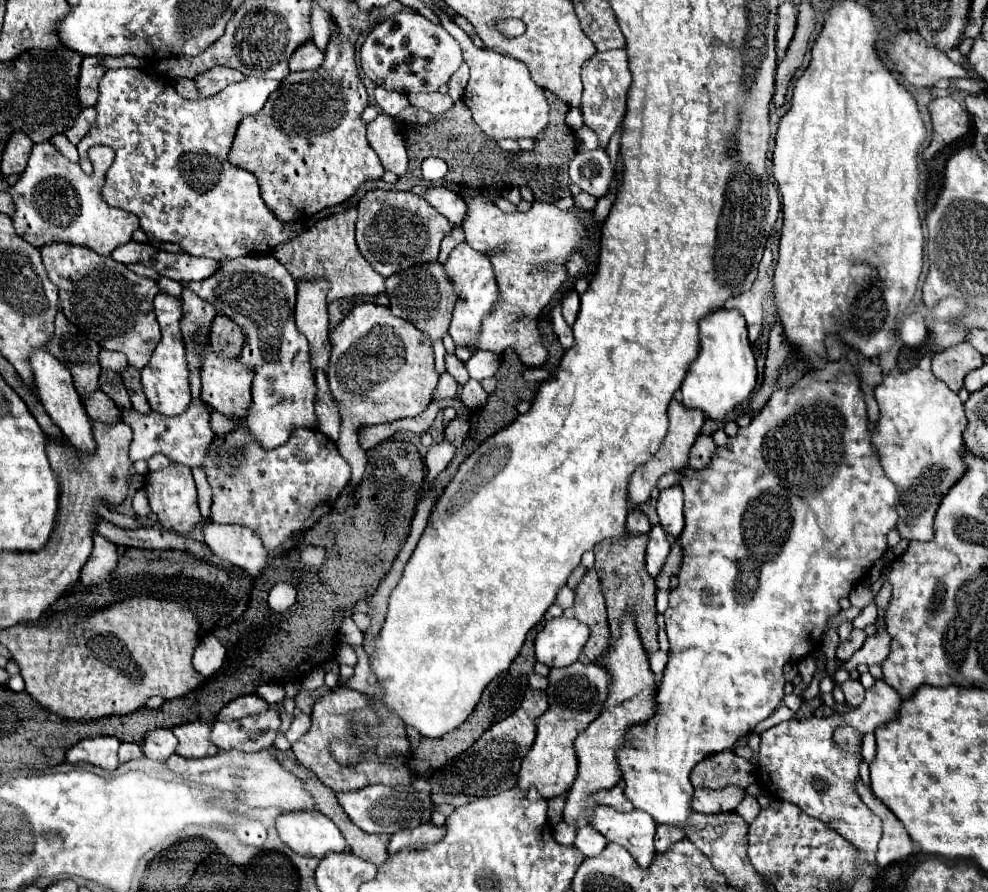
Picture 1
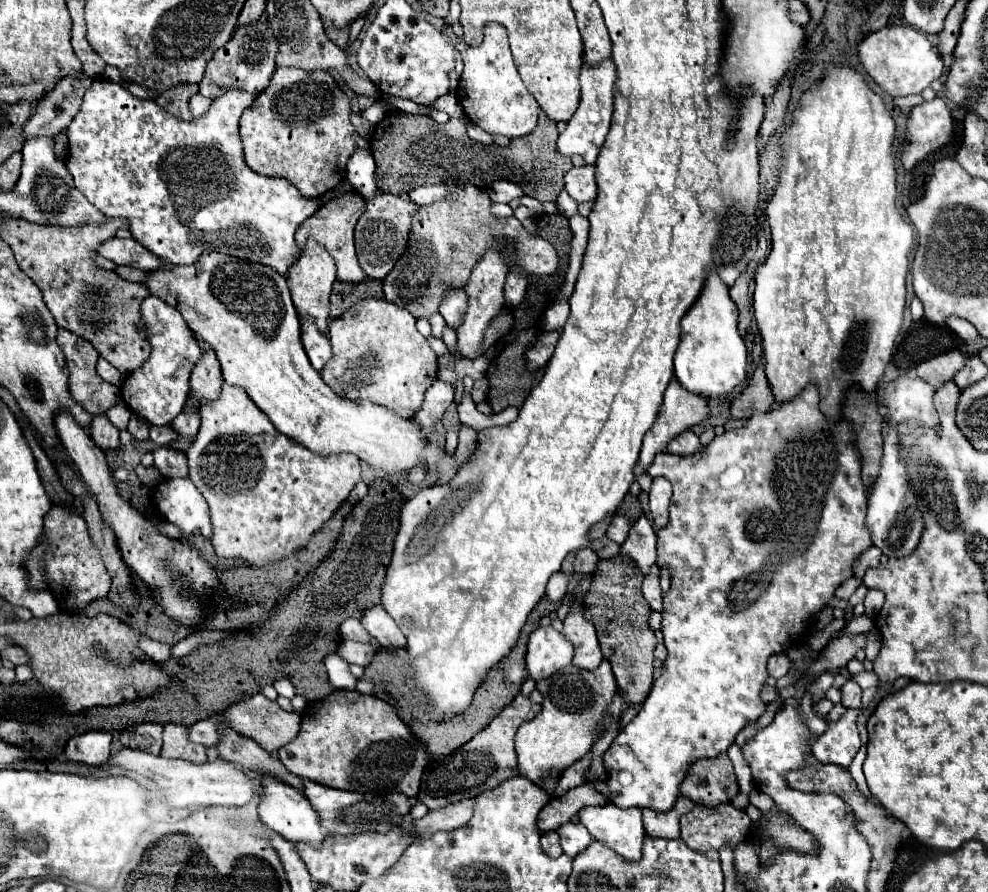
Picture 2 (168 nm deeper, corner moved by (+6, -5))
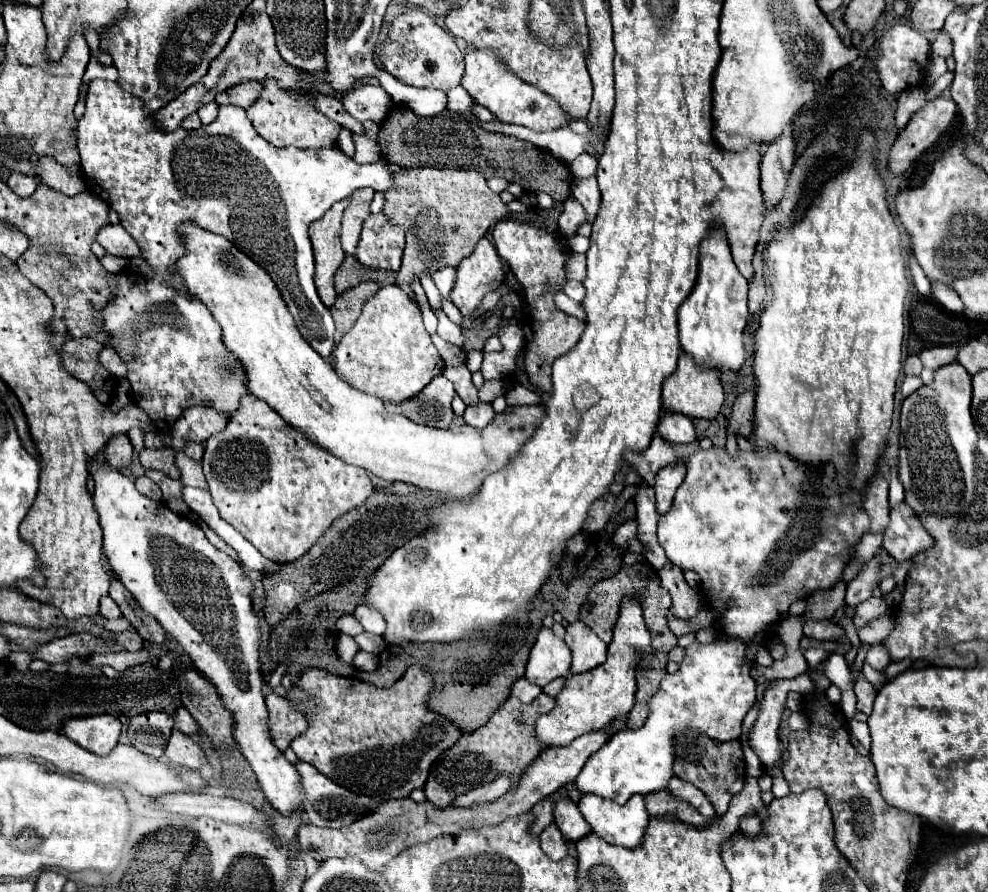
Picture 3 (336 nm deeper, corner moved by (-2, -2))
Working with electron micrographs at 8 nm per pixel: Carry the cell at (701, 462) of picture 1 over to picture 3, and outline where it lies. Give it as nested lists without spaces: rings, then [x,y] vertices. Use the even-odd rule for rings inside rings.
[[[662,411],[660,423],[658,423],[658,433],[662,439],[670,443],[694,443],[696,441],[696,431],[694,423],[690,417],[682,417],[682,413],[666,413]]]

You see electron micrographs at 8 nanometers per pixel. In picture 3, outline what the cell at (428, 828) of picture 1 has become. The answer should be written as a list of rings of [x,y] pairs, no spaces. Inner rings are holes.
[[[510,775],[496,777],[494,781],[490,781],[486,785],[480,785],[478,789],[470,789],[462,797],[458,797],[452,805],[456,805],[456,807],[472,807],[472,805],[480,805],[480,803],[492,803],[510,789],[512,779],[514,777],[510,777]]]

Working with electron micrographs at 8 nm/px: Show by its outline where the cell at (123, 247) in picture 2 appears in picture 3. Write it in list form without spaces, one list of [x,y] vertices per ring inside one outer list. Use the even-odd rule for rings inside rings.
[[[104,225],[98,231],[96,241],[110,255],[118,255],[118,257],[126,257],[126,259],[140,255],[136,241],[130,237],[130,233],[126,233],[126,229],[122,225]]]

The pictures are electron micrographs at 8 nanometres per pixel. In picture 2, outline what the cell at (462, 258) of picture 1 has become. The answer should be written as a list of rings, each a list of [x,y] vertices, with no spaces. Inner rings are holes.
[[[458,288],[458,290],[452,290],[452,292],[444,298],[444,302],[440,304],[440,314],[444,316],[446,324],[448,324],[452,330],[458,330],[458,326],[460,326],[462,320],[464,320],[466,308],[468,308],[466,290],[464,290],[464,288]]]

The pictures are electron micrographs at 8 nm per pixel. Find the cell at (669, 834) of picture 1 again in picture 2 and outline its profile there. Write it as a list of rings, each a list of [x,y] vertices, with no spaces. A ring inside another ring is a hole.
[[[680,796],[676,806],[670,812],[658,814],[658,812],[652,812],[652,810],[642,810],[642,820],[644,820],[646,834],[652,836],[652,838],[666,838],[666,840],[680,838],[678,820],[684,812],[690,812],[692,808],[694,808],[694,802],[690,798]]]

